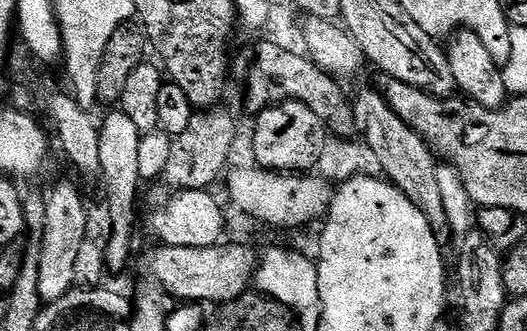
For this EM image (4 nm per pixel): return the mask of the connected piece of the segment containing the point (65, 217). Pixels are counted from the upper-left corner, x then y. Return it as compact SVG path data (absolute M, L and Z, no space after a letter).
M64 180L52 188L52 193L46 196L46 230L40 243L40 265L38 266L38 294L41 301L51 302L62 298L66 293L73 291L76 279L74 278L74 261L82 242L89 239L88 208L84 205L84 196L71 184Z

